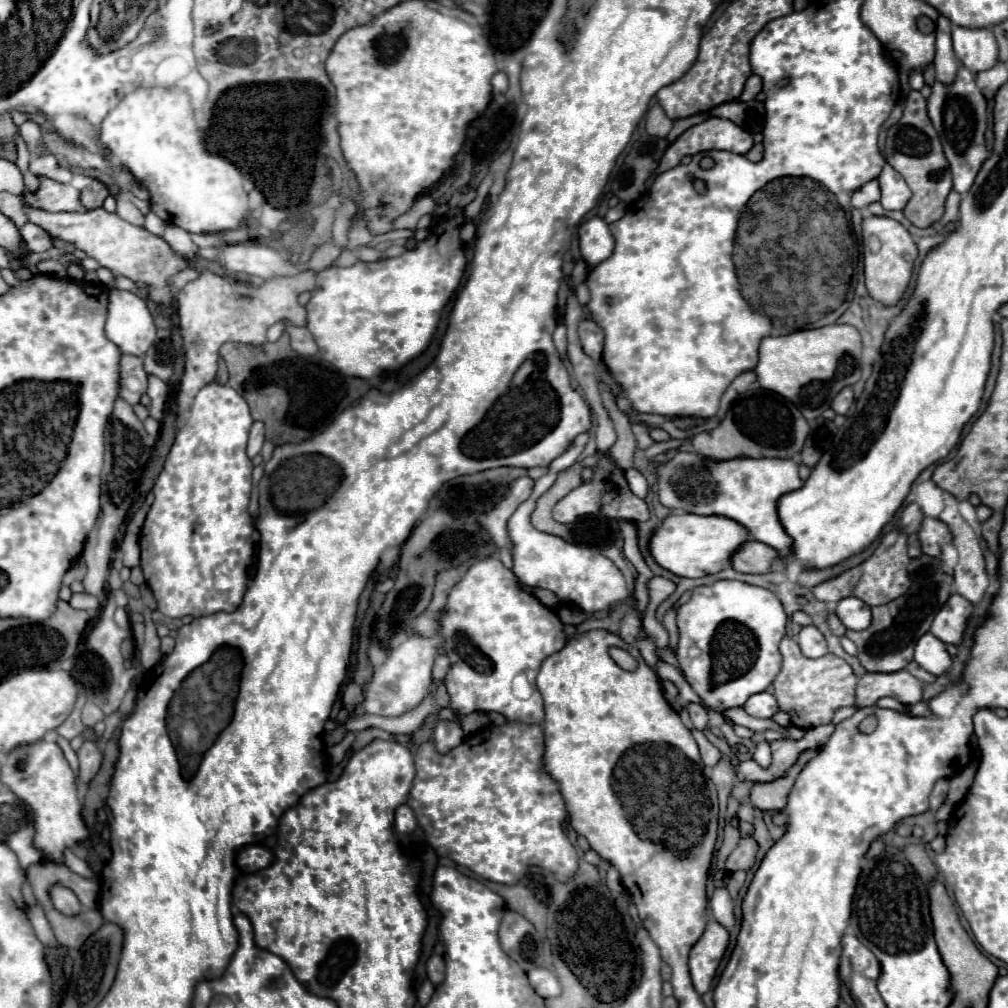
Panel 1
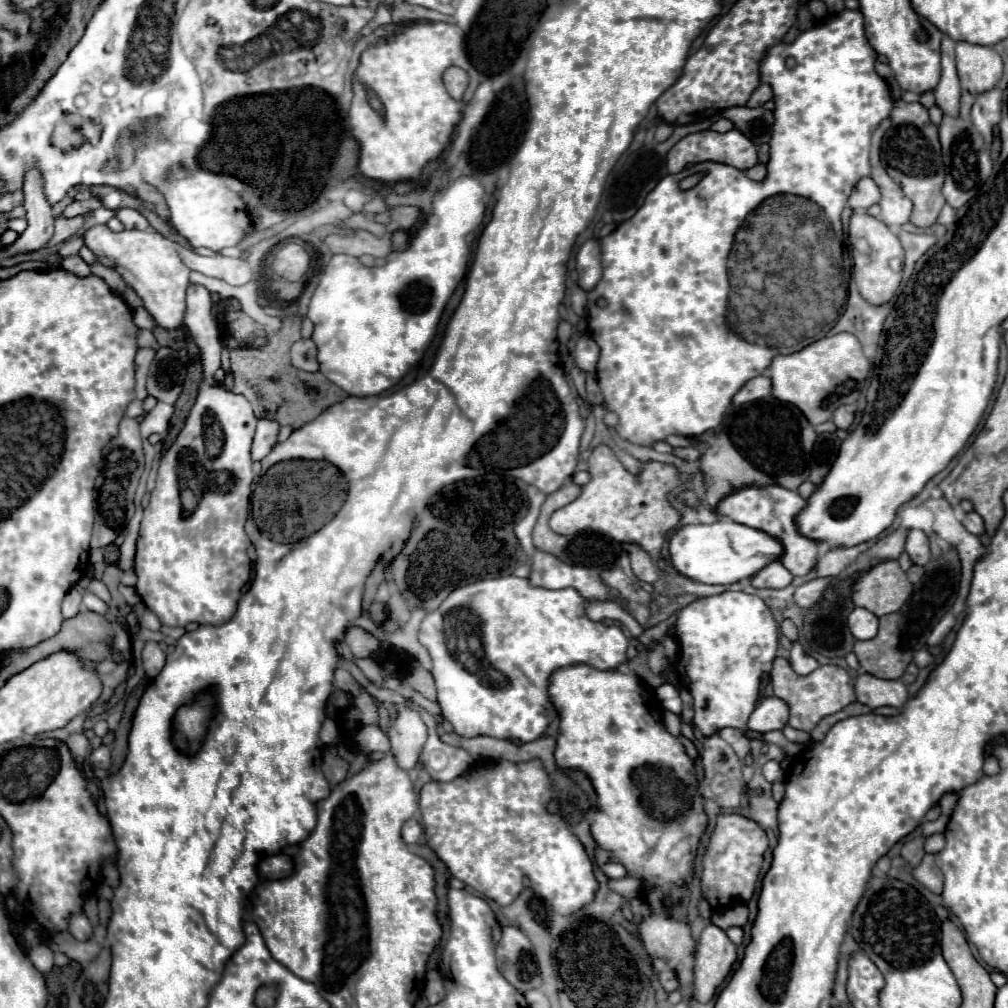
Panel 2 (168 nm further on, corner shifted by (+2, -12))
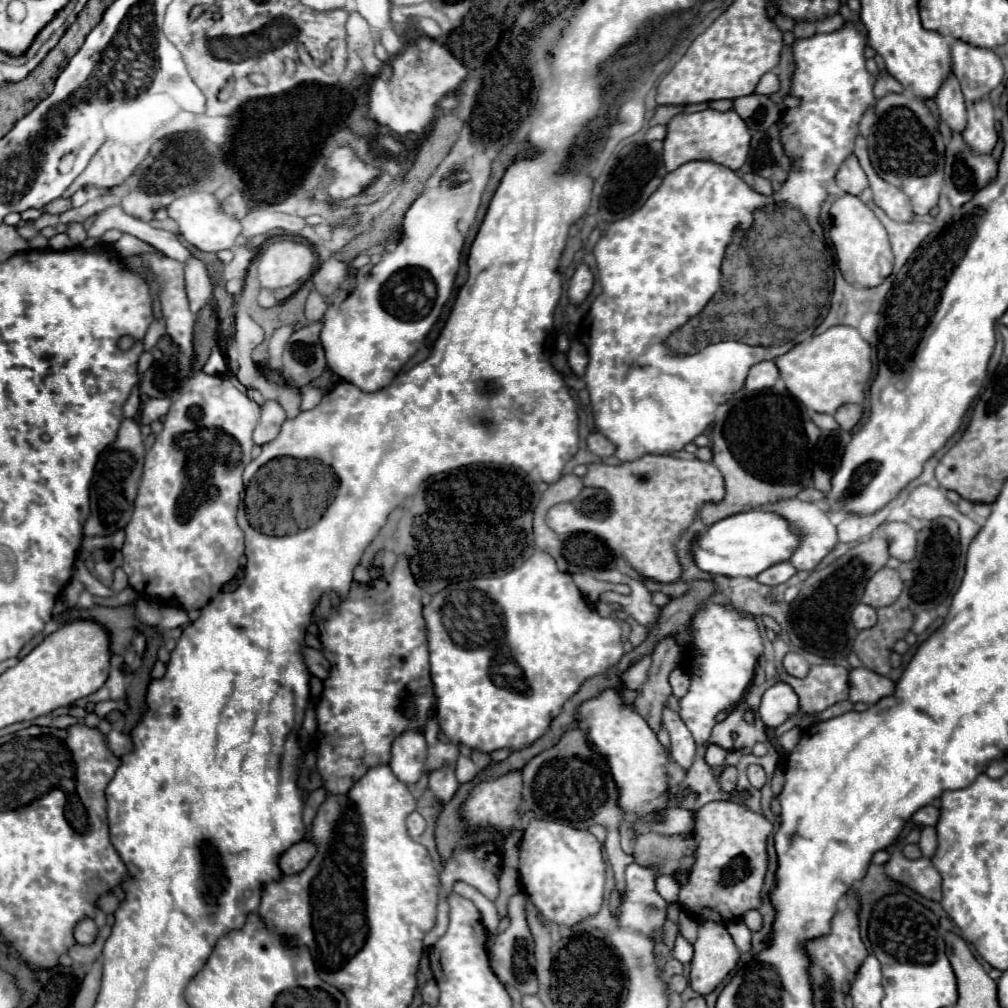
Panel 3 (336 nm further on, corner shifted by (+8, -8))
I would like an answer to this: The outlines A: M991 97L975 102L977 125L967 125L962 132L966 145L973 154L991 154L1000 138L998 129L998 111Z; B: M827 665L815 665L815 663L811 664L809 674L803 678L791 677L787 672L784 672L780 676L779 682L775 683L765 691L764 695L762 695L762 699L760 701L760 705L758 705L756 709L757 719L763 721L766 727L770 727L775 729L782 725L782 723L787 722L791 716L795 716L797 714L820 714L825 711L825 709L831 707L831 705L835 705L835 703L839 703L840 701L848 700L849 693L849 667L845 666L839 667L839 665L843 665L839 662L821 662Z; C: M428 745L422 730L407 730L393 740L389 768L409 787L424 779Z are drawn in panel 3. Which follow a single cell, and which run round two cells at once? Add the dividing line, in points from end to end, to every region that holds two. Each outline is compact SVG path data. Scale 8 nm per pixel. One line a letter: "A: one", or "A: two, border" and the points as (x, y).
A: one
B: two, border (780, 680), (784, 680), (798, 697), (799, 710), (801, 712)
C: one

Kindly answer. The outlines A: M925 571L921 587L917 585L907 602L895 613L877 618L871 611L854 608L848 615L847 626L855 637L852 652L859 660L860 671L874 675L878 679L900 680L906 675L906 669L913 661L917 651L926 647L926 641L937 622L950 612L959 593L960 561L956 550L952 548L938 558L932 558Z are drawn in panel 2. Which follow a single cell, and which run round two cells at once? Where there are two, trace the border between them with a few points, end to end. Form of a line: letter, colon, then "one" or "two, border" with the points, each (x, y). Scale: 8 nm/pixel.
A: two, border (879, 618), (875, 636), (864, 640), (856, 640)

